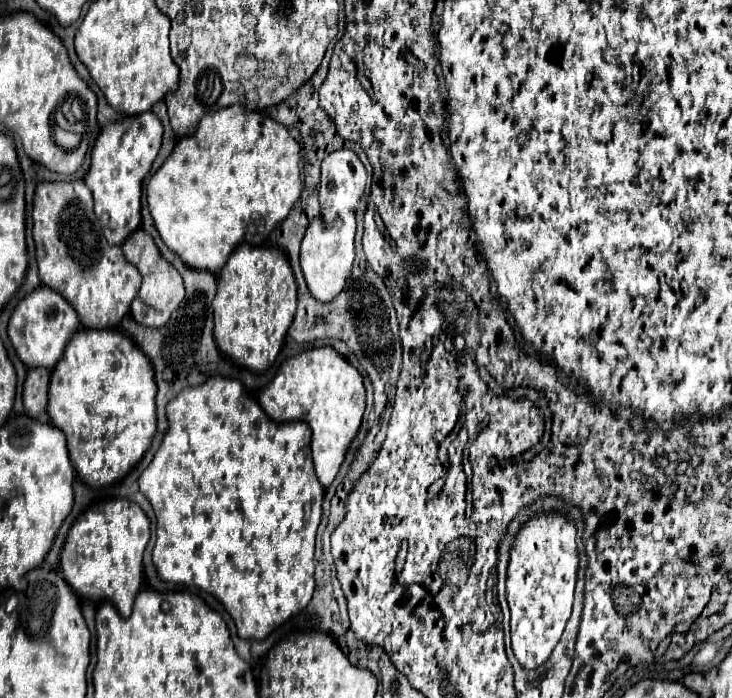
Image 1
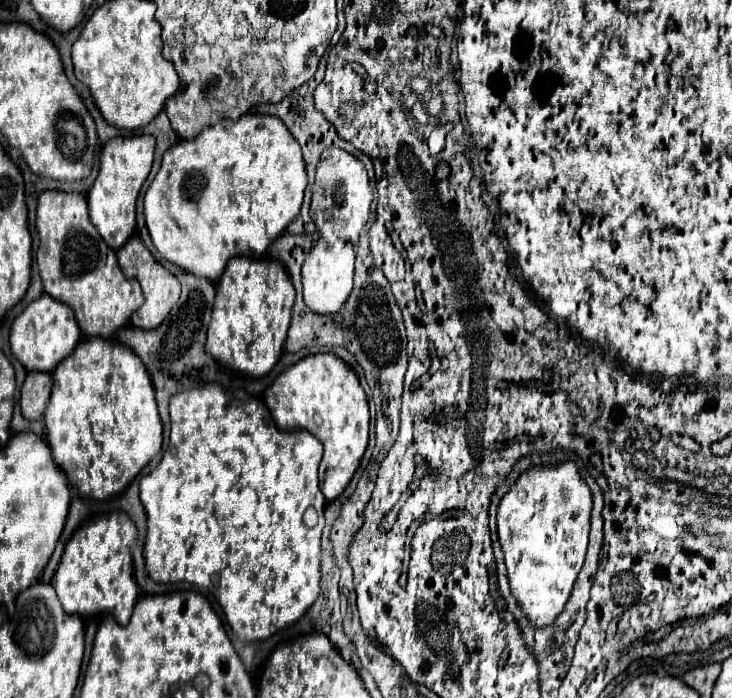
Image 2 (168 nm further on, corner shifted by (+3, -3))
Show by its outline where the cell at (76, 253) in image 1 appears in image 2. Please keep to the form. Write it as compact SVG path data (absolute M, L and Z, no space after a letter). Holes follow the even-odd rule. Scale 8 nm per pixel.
M44 191L38 197L36 227L40 235L36 257L44 291L74 309L82 333L110 339L120 327L128 325L132 313L144 303L144 295L136 279L124 277L116 253L90 223L86 197L80 193Z

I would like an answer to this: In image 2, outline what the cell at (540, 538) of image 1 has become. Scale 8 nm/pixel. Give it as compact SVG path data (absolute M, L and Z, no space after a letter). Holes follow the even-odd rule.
M576 461L530 467L516 479L516 483L510 487L510 491L502 497L498 505L498 537L504 549L510 587L520 603L520 609L528 613L530 623L536 627L552 625L570 597L572 585L576 581L578 571L582 569L584 555L586 555L590 511L592 511L592 493Z

